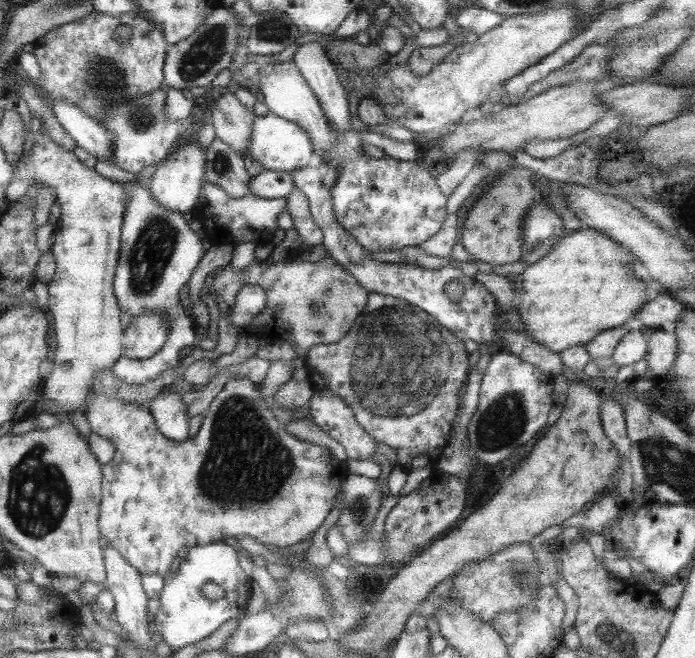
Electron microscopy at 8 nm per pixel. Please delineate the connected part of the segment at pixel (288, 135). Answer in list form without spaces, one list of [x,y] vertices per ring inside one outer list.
[[[272,112],[257,117],[255,130],[253,131],[252,146],[250,152],[252,158],[266,166],[267,170],[276,172],[295,172],[306,168],[317,159],[315,142],[306,129],[301,128],[292,120],[286,120]]]

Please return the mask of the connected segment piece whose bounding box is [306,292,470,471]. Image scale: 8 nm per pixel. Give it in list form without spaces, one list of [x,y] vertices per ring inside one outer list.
[[[379,292],[371,293],[368,306],[364,309],[363,314],[356,321],[355,326],[346,335],[346,338],[335,345],[318,345],[315,346],[310,353],[307,354],[306,367],[308,370],[312,370],[316,376],[321,376],[326,384],[325,390],[336,391],[336,395],[344,397],[344,400],[348,401],[348,404],[355,408],[356,416],[360,421],[360,424],[364,425],[364,429],[374,435],[376,439],[392,448],[396,448],[398,453],[398,464],[408,471],[415,470],[417,468],[425,467],[426,465],[434,465],[435,462],[442,457],[443,450],[448,444],[448,440],[451,436],[451,430],[454,426],[455,418],[459,412],[458,406],[458,393],[464,379],[469,374],[469,354],[464,349],[463,341],[452,333],[449,329],[444,328],[439,321],[435,319],[431,314],[424,312],[423,309],[411,305],[408,301],[396,299],[393,296],[386,296]]]

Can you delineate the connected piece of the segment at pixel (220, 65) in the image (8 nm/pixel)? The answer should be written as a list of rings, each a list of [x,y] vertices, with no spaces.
[[[231,8],[216,10],[205,25],[183,43],[173,45],[168,52],[165,79],[168,89],[180,89],[188,92],[193,86],[211,85],[222,70],[231,71],[236,63],[237,51],[243,38],[241,20]]]

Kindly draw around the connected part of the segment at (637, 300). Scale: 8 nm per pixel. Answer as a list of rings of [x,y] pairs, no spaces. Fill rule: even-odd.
[[[585,227],[558,240],[556,244],[552,244],[548,254],[528,265],[519,276],[522,288],[518,291],[518,314],[524,324],[523,332],[550,352],[560,353],[572,346],[585,346],[600,332],[616,328],[636,318],[640,307],[648,301],[648,284],[636,276],[640,273],[641,267],[637,261],[632,262],[635,257],[628,252],[620,254],[620,247],[622,244],[616,240],[600,236],[596,230]]]

